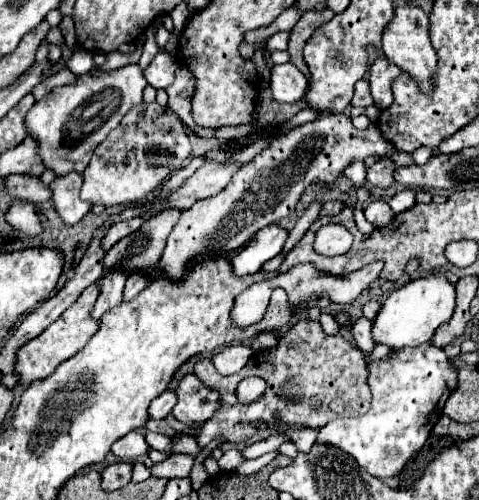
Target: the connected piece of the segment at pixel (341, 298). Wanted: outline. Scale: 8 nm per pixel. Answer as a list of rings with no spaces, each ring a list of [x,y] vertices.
[[[371,262],[371,264],[367,264],[367,266],[363,266],[363,270],[355,270],[355,272],[351,272],[351,274],[345,274],[345,276],[339,276],[339,278],[335,278],[335,276],[331,276],[331,274],[323,274],[323,272],[319,272],[315,266],[311,266],[311,264],[299,264],[299,266],[295,266],[295,268],[291,268],[289,272],[285,272],[285,274],[279,274],[279,276],[275,276],[273,278],[273,284],[277,284],[277,286],[281,286],[287,294],[289,294],[289,302],[293,304],[293,306],[301,306],[301,302],[305,302],[305,300],[317,300],[317,298],[321,298],[321,296],[329,296],[333,302],[337,302],[337,304],[349,304],[349,302],[353,302],[359,294],[361,294],[361,290],[365,290],[365,288],[369,288],[377,278],[379,278],[379,272],[383,270],[383,262]]]

